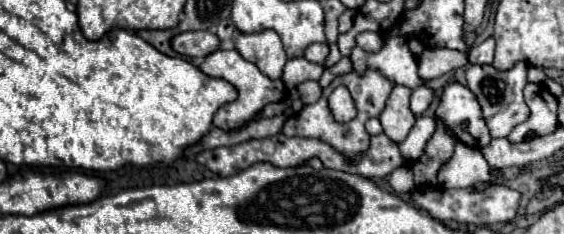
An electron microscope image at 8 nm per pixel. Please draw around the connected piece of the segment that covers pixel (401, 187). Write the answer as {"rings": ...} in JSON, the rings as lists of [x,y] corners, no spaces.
{"rings":[[[407,166],[395,168],[395,172],[391,172],[391,176],[389,176],[389,182],[391,182],[391,188],[399,194],[409,194],[415,188],[413,172]]]}

